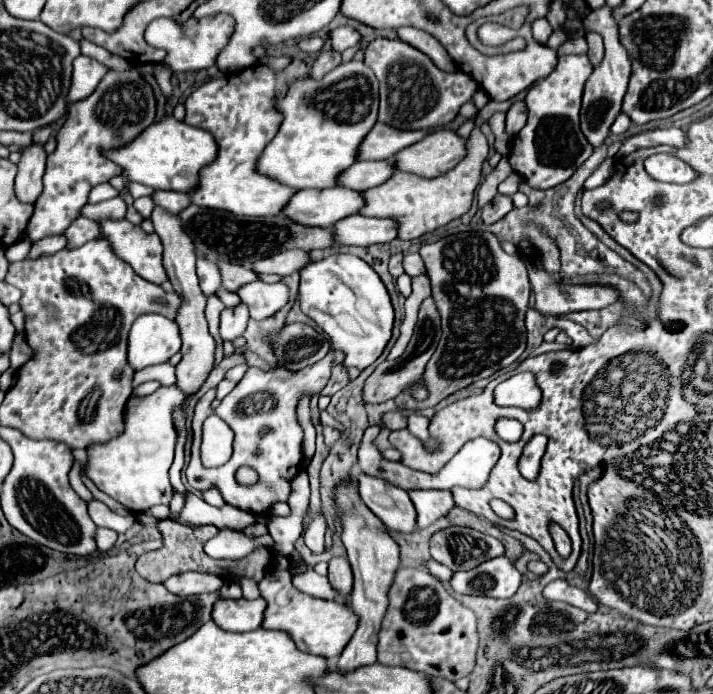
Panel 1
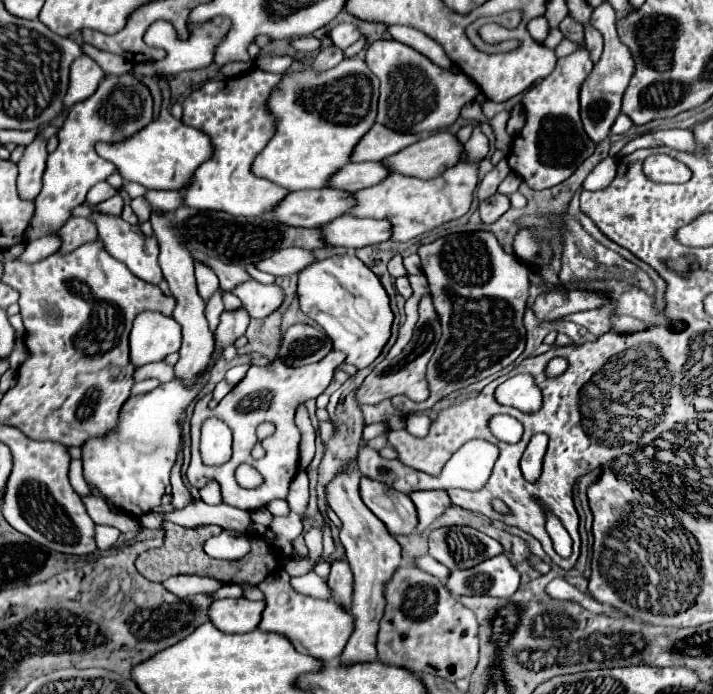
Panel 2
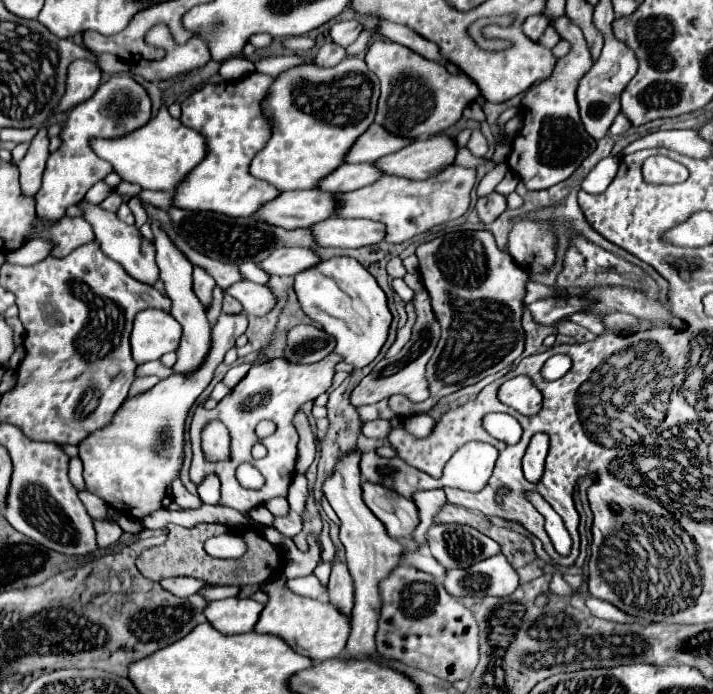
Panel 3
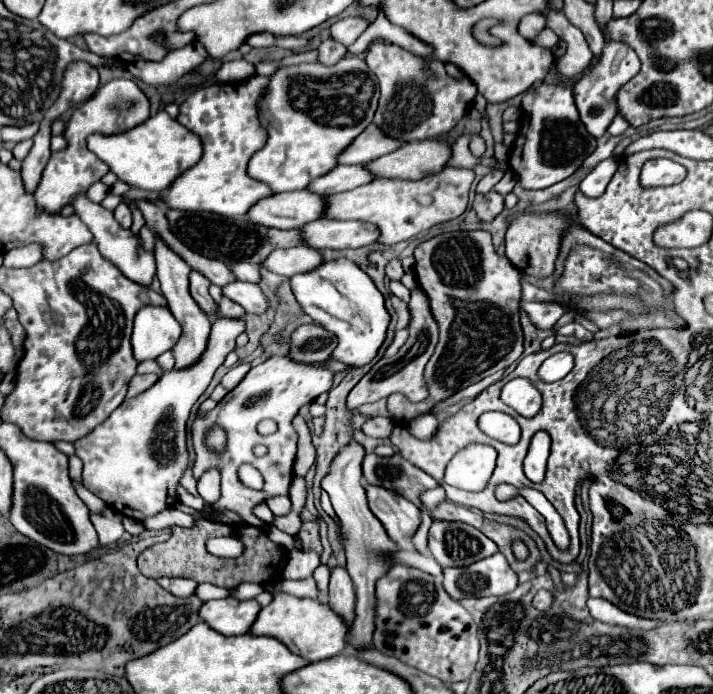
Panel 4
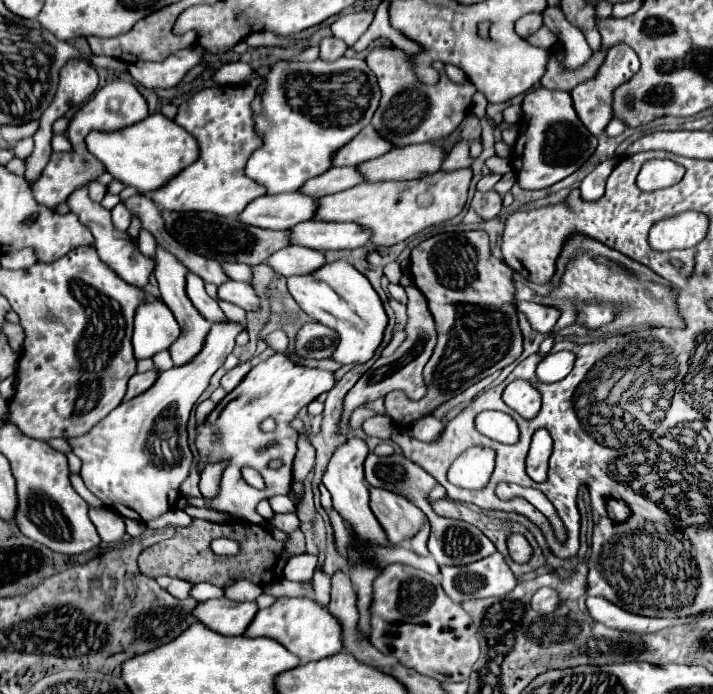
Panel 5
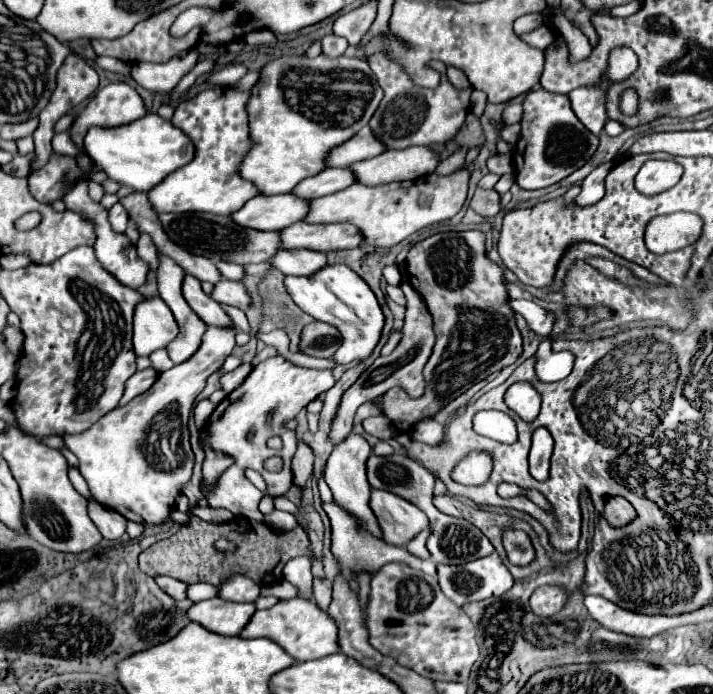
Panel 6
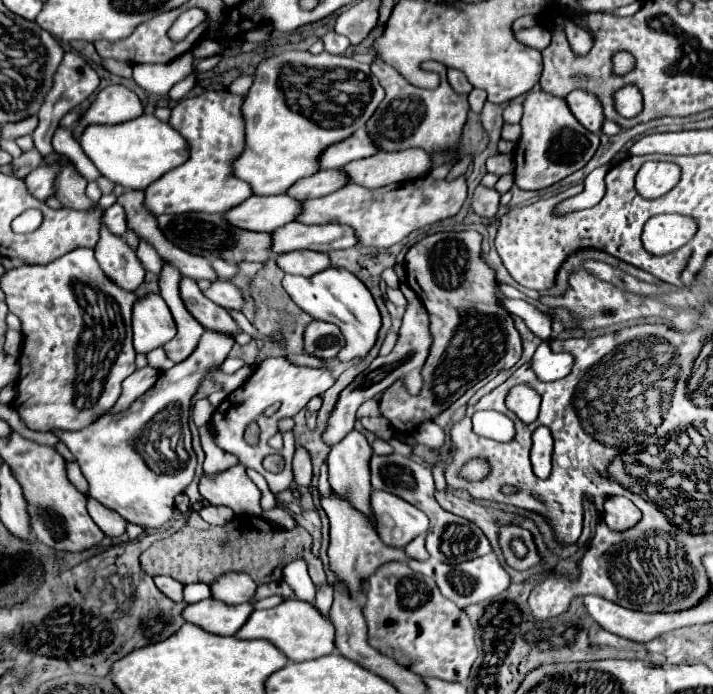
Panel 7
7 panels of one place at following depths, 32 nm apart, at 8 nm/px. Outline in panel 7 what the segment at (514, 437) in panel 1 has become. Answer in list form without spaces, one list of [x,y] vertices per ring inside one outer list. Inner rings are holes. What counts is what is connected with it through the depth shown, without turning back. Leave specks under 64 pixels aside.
[[[486,410],[486,412],[476,412],[472,416],[474,422],[474,432],[478,436],[484,438],[492,438],[498,442],[508,442],[514,436],[514,424],[508,416],[494,412],[494,410]]]

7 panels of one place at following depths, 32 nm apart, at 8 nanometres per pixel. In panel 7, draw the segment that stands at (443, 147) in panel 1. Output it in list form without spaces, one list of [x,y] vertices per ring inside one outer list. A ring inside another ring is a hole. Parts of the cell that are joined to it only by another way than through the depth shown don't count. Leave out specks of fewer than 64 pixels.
[[[404,150],[378,152],[364,160],[348,162],[342,172],[348,176],[348,184],[358,184],[362,188],[382,188],[394,182],[414,180],[428,172],[430,166],[432,162],[424,150]]]

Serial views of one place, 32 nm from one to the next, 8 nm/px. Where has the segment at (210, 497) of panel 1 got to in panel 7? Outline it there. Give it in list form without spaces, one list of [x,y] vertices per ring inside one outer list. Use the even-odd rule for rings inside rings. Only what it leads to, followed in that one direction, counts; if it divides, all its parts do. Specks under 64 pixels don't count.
[[[210,423],[200,426],[200,441],[205,452],[204,472],[206,474],[214,474],[214,472],[222,472],[228,470],[232,466],[238,464],[238,458],[226,450],[222,450],[216,444],[216,434],[214,434]]]

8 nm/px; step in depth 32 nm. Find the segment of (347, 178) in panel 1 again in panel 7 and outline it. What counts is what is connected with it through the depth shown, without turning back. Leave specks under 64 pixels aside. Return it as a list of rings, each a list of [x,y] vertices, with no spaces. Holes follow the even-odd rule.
[[[320,170],[308,178],[298,180],[288,188],[288,196],[302,202],[308,198],[320,198],[324,194],[334,192],[334,188],[342,188],[346,184],[346,176],[340,170]]]

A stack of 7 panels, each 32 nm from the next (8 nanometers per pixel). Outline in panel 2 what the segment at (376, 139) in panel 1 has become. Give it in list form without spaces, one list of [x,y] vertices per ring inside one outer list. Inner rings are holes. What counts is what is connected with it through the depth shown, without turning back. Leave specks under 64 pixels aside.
[[[374,124],[352,150],[350,162],[378,162],[386,156],[400,152],[420,138],[422,136],[400,136],[398,132],[392,132],[382,124]]]

